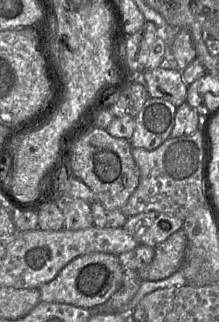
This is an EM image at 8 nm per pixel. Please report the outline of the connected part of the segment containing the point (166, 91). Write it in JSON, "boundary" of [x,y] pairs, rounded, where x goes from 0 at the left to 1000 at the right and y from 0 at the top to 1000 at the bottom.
{"boundary":[[[808,211],[662,217],[653,242],[680,301],[749,307],[804,332],[849,317],[858,264]]]}

